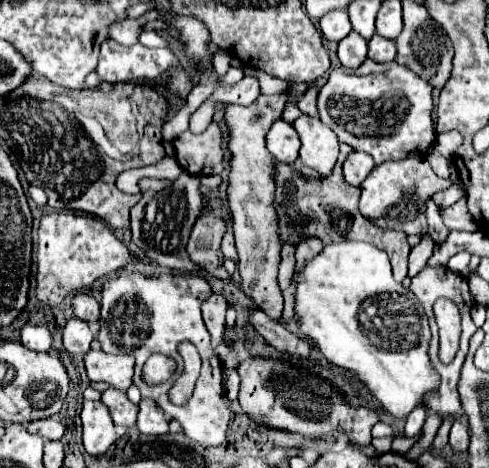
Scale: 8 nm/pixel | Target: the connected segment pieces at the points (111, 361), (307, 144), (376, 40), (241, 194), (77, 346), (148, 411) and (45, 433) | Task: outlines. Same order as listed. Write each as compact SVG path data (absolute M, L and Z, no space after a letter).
M90 350L84 356L84 366L92 382L106 382L124 392L132 386L134 358L128 354L106 354L102 350Z
M302 114L294 122L296 132L300 134L302 148L300 148L300 160L316 170L320 176L328 176L336 164L338 158L338 138L326 124L320 122L320 118L312 118Z
M378 34L372 36L372 40L368 42L368 58L374 62L390 62L396 58L396 44L394 40L382 38Z
M258 96L258 100L250 106L228 106L226 108L226 124L230 128L230 186L228 200L230 212L234 218L234 236L236 250L240 256L238 270L242 276L242 290L274 320L282 314L282 292L278 288L278 264L280 264L280 242L276 234L276 214L274 214L274 180L272 180L272 164L274 156L266 148L266 134L274 120L282 116L286 106L286 96Z
M70 318L64 328L64 348L72 356L84 356L90 350L90 342L94 340L88 324L80 318Z
M142 398L142 402L138 406L140 406L138 430L142 434L160 436L160 434L168 432L168 418L166 418L164 410L152 398Z
M44 418L44 420L34 420L28 424L30 434L40 434L46 440L60 440L64 436L64 424L56 418Z

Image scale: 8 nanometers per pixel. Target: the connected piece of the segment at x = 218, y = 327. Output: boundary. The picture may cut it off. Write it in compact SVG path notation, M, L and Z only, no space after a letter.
M212 294L202 304L202 316L212 340L222 340L222 334L226 330L226 308L228 308L228 302L220 294Z

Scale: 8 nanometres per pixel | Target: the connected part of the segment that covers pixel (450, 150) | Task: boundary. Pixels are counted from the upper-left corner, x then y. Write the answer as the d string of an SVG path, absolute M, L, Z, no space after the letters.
M442 132L442 134L438 134L434 146L442 156L452 158L458 144L460 144L460 134L458 132Z

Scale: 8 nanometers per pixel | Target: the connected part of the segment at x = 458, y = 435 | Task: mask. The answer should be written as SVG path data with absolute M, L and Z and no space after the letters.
M453 422L450 430L450 444L452 444L454 452L466 452L469 446L469 440L468 426L464 422Z

